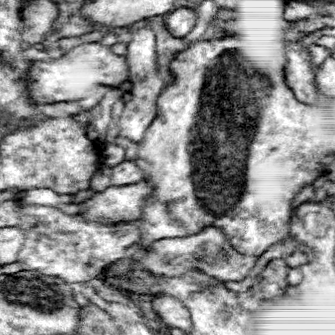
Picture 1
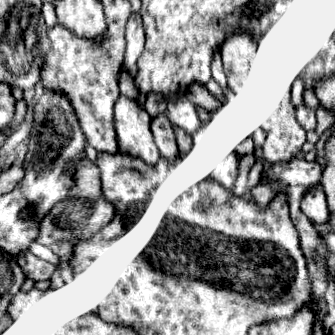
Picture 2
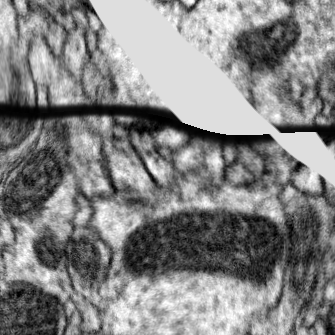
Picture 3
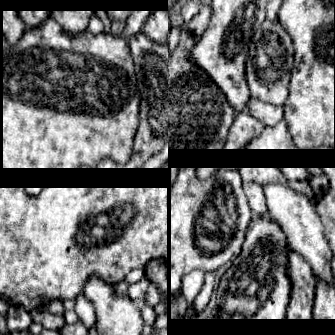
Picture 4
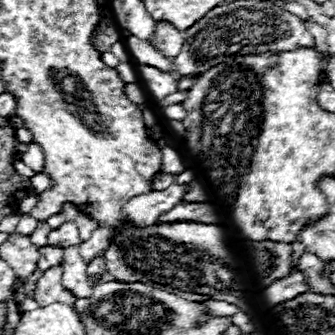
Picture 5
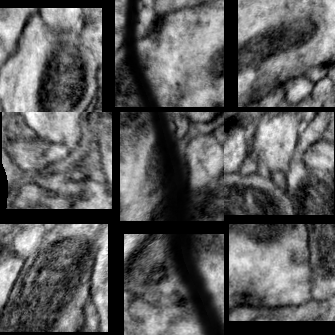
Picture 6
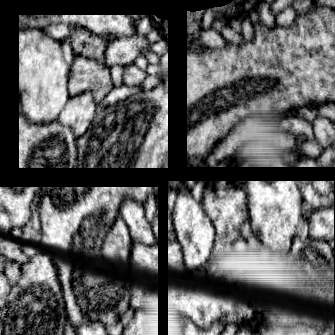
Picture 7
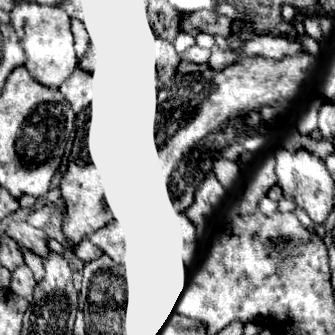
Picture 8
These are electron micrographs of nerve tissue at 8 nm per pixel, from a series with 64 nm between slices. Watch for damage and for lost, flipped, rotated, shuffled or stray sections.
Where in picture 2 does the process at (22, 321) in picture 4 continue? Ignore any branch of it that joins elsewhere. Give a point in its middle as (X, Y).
(155, 105)

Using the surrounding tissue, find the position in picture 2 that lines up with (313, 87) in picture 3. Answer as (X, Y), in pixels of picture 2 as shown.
(312, 103)

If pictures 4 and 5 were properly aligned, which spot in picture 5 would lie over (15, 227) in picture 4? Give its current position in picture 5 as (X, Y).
(82, 175)

